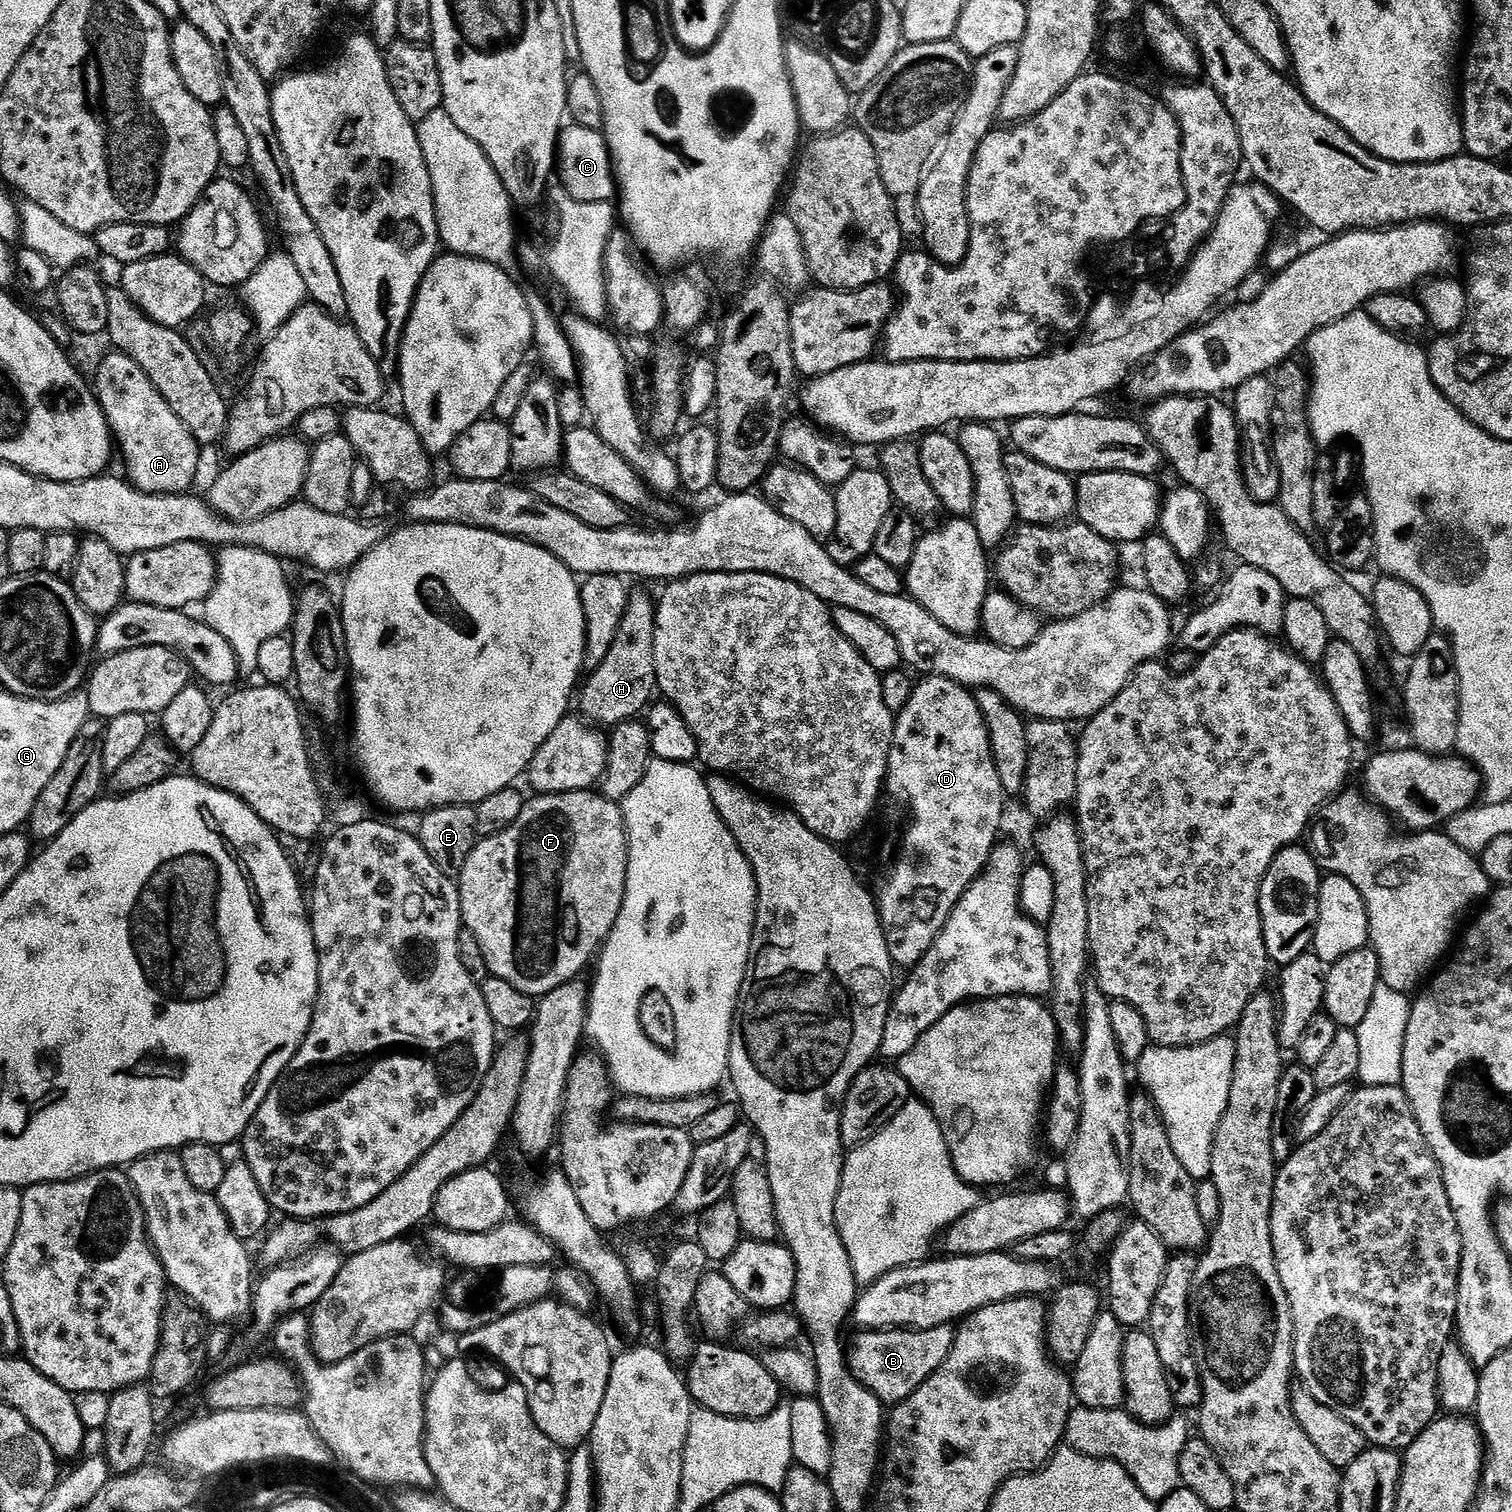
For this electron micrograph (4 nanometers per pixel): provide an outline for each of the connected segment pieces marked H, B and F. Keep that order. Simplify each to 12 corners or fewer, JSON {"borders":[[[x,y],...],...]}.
{"borders":[[[629,595],[578,692],[589,725],[635,721],[658,688],[657,601]],[[951,1325],[866,1330],[849,1368],[886,1406],[944,1364]],[[537,795],[460,871],[493,977],[542,998],[597,959],[628,831]]]}

